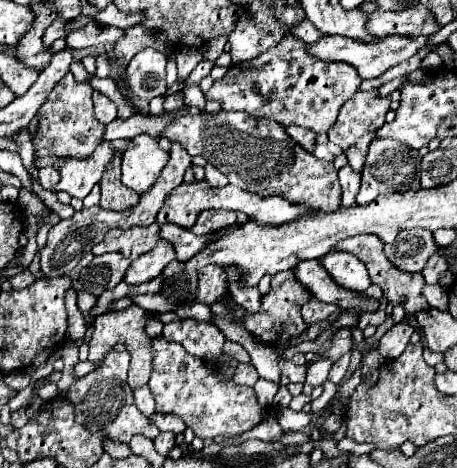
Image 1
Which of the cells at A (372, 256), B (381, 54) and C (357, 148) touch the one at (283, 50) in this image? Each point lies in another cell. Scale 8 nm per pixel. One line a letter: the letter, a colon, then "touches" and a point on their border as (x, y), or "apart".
A: apart
B: touches (335, 61)
C: touches (340, 109)

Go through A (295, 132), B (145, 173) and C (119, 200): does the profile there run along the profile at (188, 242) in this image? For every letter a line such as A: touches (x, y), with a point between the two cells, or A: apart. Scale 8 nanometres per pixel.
A: apart
B: apart
C: apart

